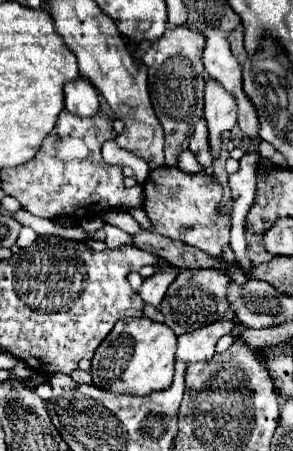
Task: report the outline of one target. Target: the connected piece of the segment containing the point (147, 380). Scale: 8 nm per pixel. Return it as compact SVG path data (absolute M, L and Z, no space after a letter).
M125 317L115 323L111 333L103 339L103 343L97 347L93 359L91 359L91 375L93 385L111 389L119 395L151 395L153 391L161 391L173 381L173 367L175 367L175 349L177 349L177 337L165 323L151 321L149 317Z

